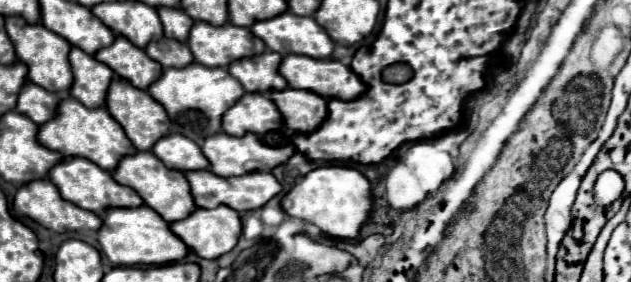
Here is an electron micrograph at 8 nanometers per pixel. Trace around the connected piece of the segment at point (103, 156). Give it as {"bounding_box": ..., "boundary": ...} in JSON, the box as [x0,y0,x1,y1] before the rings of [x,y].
{"bounding_box":[37,98,137,170],"boundary":[[[65,98],[57,106],[57,114],[39,126],[37,140],[41,146],[59,152],[65,158],[71,156],[83,156],[91,162],[95,162],[103,170],[115,170],[117,162],[123,156],[135,154],[137,148],[131,144],[131,140],[125,136],[123,128],[111,118],[107,108],[87,108],[75,98]]]}

